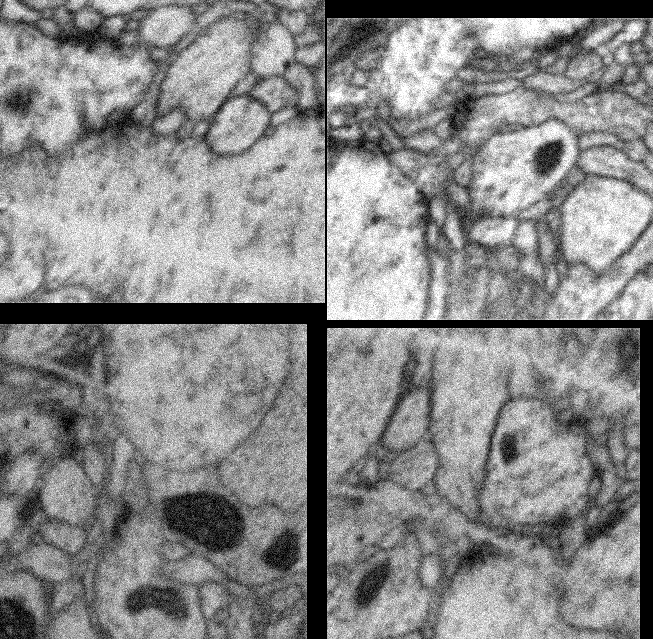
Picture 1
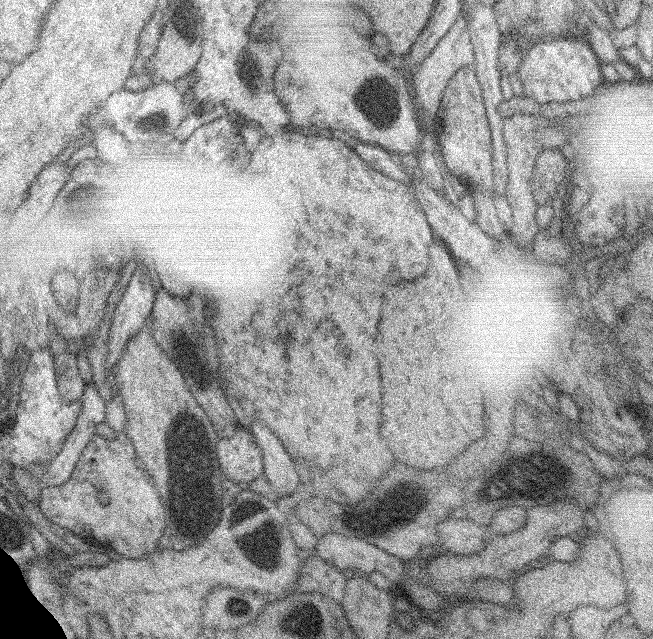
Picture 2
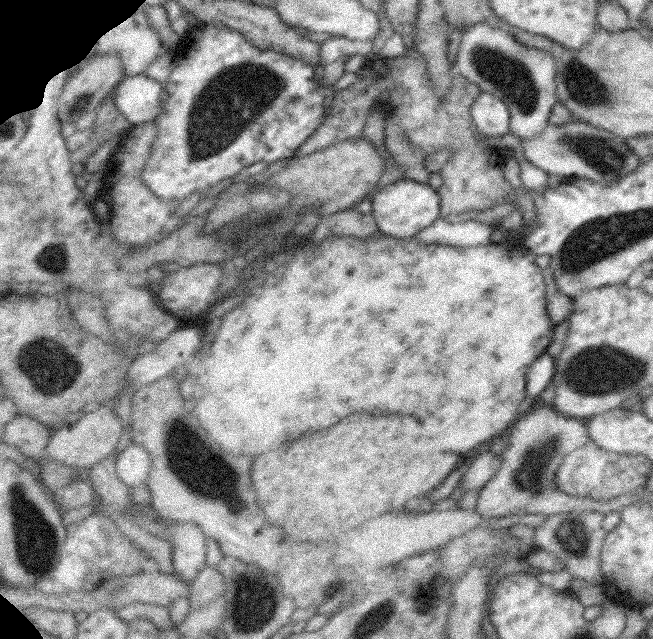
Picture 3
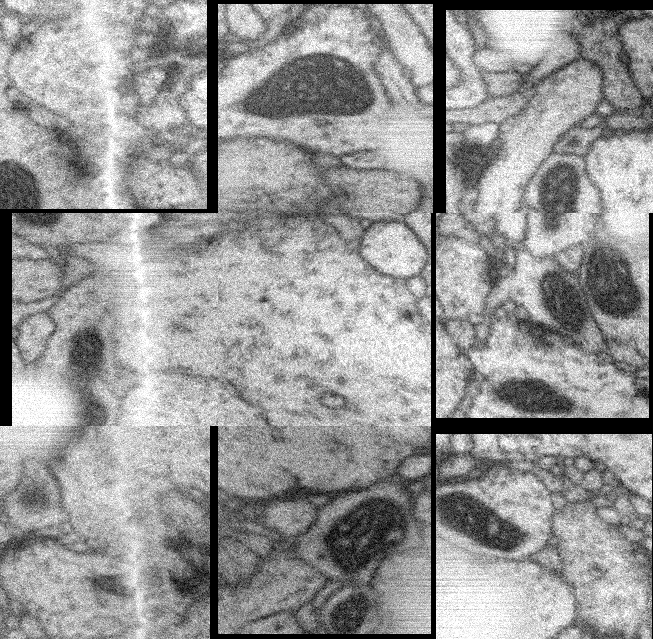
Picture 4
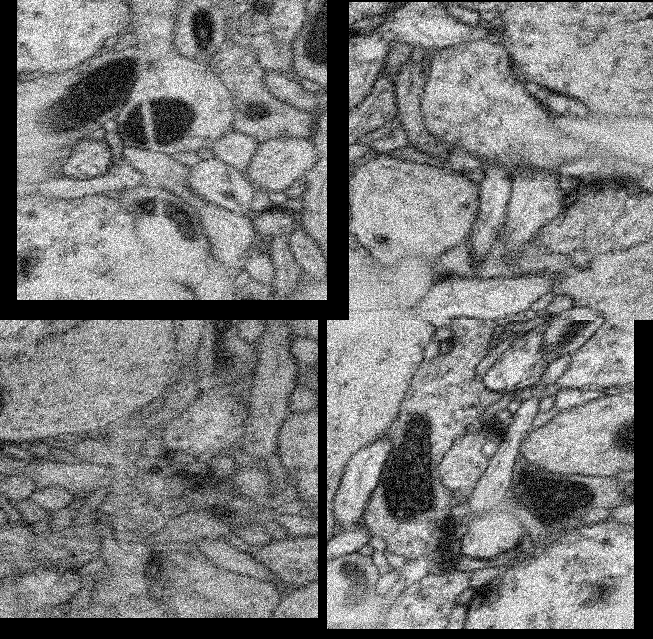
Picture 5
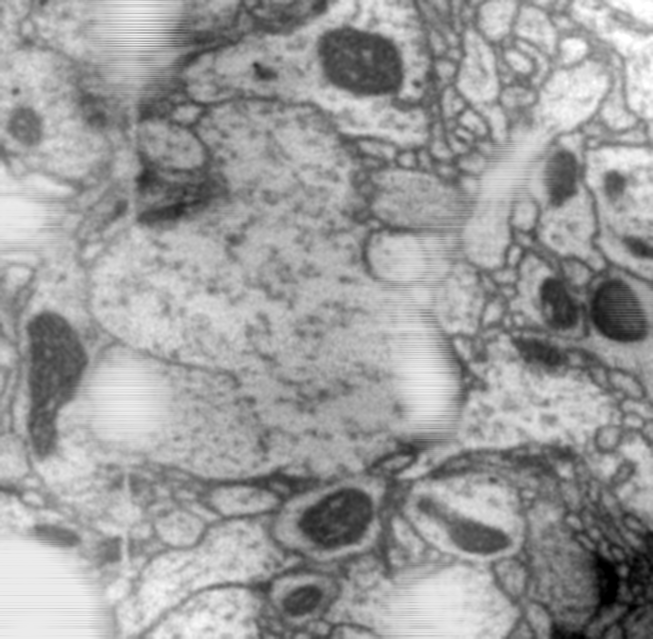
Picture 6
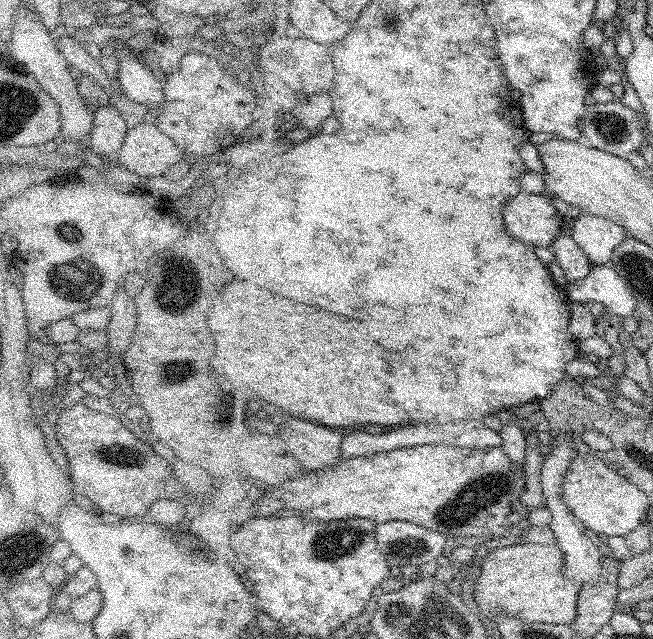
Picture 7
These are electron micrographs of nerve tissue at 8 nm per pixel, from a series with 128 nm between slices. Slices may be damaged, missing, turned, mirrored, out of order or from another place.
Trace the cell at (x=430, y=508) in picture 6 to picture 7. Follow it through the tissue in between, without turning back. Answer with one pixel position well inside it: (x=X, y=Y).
(x=608, y=504)

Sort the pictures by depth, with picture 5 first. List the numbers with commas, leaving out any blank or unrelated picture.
5, 2, 3, 4, 6, 1, 7

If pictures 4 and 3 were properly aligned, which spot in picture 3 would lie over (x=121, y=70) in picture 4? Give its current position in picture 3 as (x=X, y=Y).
(x=79, y=214)

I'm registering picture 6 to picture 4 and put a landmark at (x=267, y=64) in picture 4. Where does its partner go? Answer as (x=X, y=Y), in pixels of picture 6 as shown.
(x=289, y=33)

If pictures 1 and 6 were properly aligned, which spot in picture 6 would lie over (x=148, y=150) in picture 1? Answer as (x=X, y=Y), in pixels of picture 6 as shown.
(x=352, y=184)

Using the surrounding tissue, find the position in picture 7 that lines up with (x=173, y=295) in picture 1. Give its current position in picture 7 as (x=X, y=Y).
(x=359, y=189)

